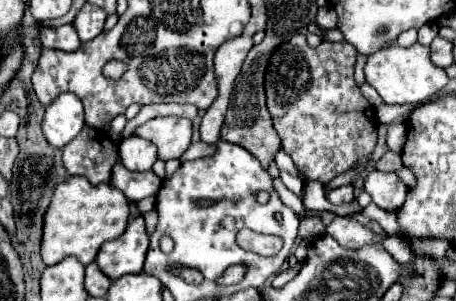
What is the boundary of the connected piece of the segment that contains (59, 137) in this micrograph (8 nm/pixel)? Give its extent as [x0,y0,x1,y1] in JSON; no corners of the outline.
[41,94,85,148]

